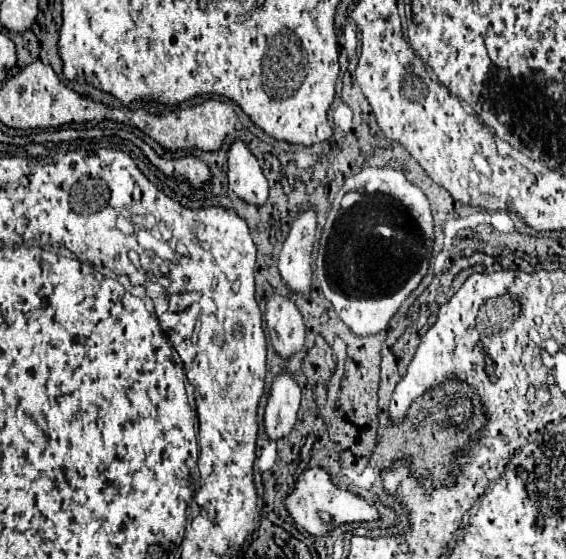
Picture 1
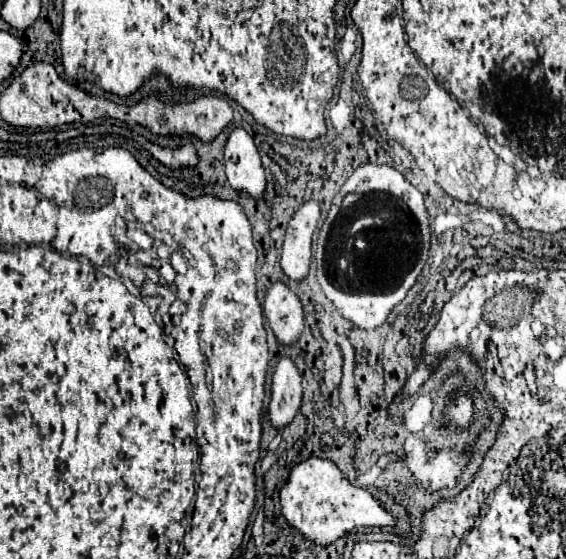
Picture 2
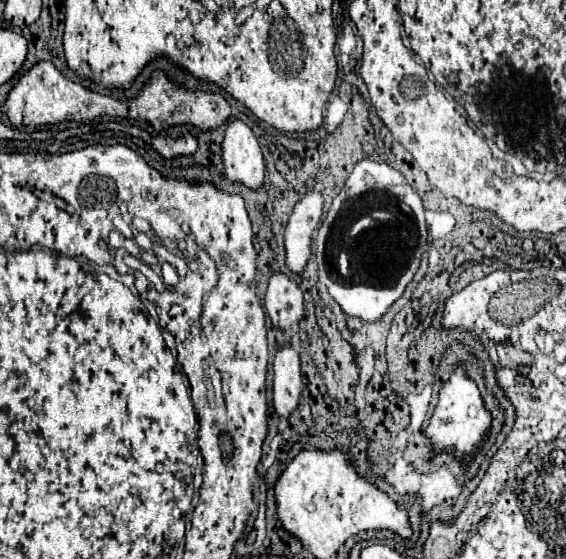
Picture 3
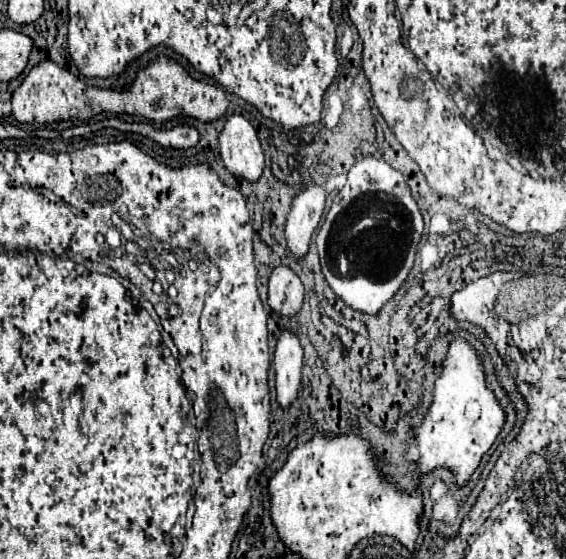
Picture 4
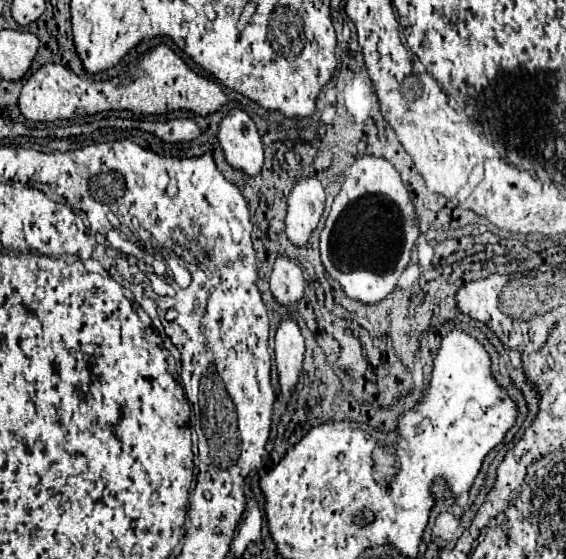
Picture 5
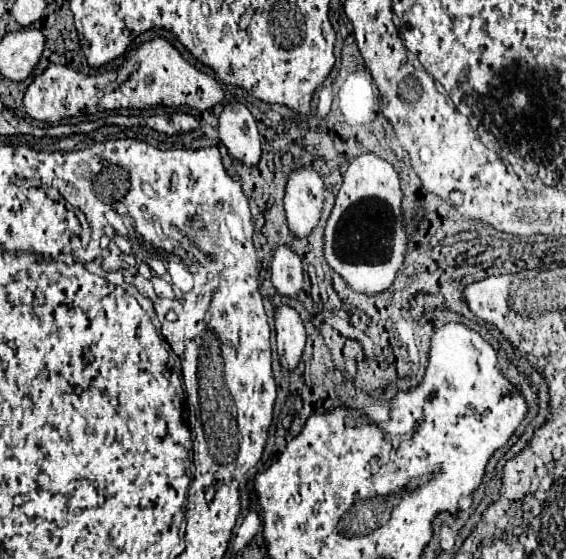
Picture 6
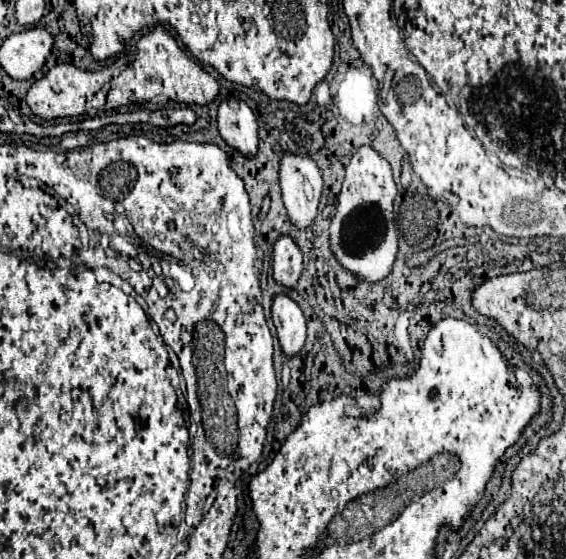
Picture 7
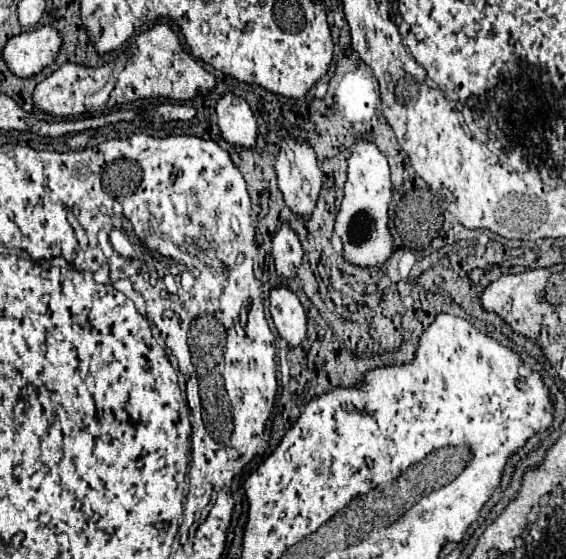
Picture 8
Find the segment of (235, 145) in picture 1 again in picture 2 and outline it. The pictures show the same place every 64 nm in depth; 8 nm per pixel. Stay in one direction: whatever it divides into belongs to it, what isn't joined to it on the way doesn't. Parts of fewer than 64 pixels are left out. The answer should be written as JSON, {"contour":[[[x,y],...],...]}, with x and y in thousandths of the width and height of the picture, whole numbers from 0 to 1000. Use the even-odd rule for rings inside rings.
{"contour":[[[417,225],[399,250],[396,297],[403,326],[413,340],[428,340],[449,354],[466,347],[470,318],[459,272],[449,247],[428,225]]]}

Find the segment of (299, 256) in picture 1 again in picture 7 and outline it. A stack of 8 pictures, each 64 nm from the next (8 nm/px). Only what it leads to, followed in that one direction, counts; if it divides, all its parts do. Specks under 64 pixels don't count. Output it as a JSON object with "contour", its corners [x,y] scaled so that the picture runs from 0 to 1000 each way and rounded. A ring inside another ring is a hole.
{"contour":[[[502,272],[495,286],[495,336],[512,394],[527,408],[544,408],[562,379],[569,347],[569,311],[548,275]]]}

